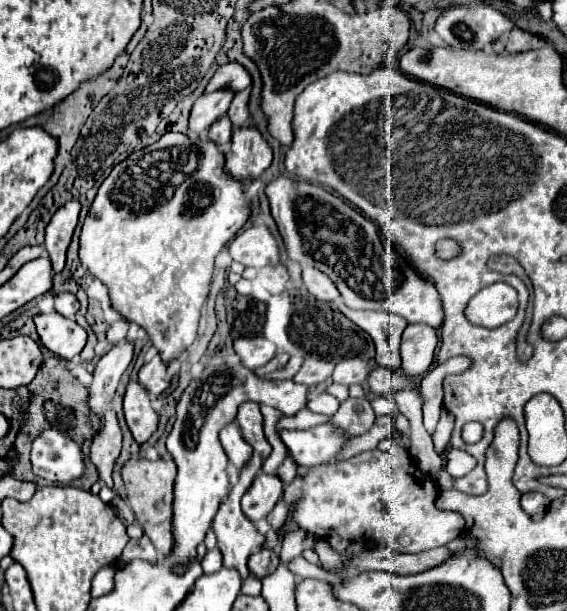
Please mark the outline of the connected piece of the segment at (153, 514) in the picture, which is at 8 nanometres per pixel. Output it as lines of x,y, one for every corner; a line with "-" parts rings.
136,458
136,460
128,460
122,466
120,474
124,480
128,504
132,506
132,510
136,514
136,522
142,526
144,534
152,540
154,548
162,556
166,556
172,546
170,518
172,518
172,488
174,488
174,474
176,474
174,462
164,460
164,458
160,458
156,462
150,462
146,458

